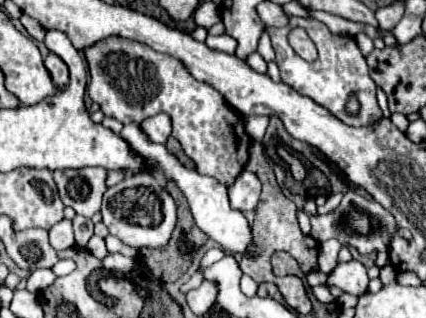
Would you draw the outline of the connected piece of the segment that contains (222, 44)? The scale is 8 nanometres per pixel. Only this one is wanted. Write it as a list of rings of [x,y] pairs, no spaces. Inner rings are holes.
[[[227,33],[225,35],[219,35],[219,37],[213,37],[213,35],[207,35],[207,41],[205,41],[211,49],[215,51],[223,51],[223,53],[235,53],[237,49],[237,41],[233,37],[229,37]]]

